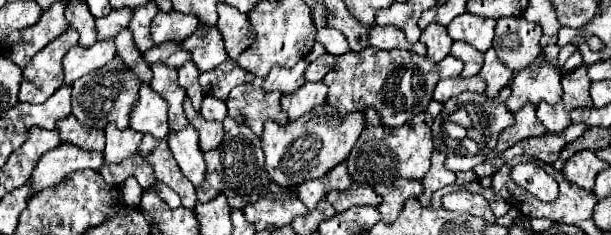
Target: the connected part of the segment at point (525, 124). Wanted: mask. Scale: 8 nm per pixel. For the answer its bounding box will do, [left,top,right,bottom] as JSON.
[497,104,545,152]

